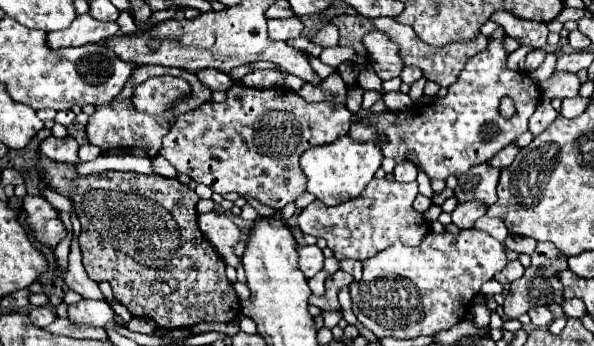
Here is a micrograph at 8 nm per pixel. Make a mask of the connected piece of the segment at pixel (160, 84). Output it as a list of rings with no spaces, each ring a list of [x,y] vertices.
[[[152,77],[134,89],[134,107],[146,115],[162,115],[168,107],[190,93],[190,85],[178,77]]]

